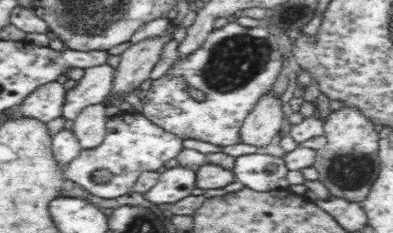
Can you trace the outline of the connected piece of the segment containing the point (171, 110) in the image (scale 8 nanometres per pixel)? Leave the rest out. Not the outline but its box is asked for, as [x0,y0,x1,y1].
[142,20,283,147]

